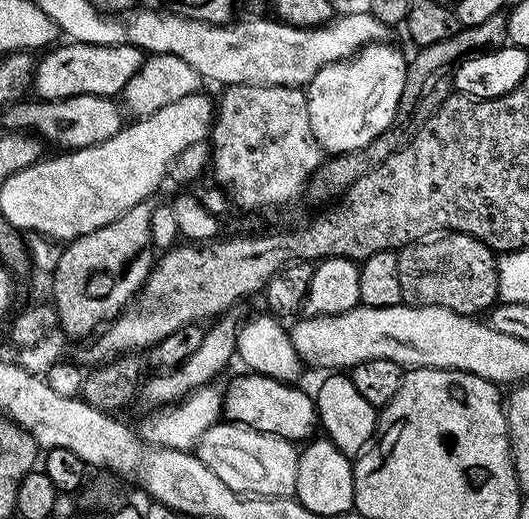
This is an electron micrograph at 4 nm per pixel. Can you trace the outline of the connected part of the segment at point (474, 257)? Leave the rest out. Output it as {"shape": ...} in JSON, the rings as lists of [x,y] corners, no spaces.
{"shape":[[[454,231],[442,235],[431,235],[426,239],[414,241],[398,250],[397,275],[401,278],[403,300],[409,305],[432,305],[445,307],[463,317],[486,314],[499,301],[499,263],[496,250],[490,249],[484,241],[478,241],[468,233]]]}

